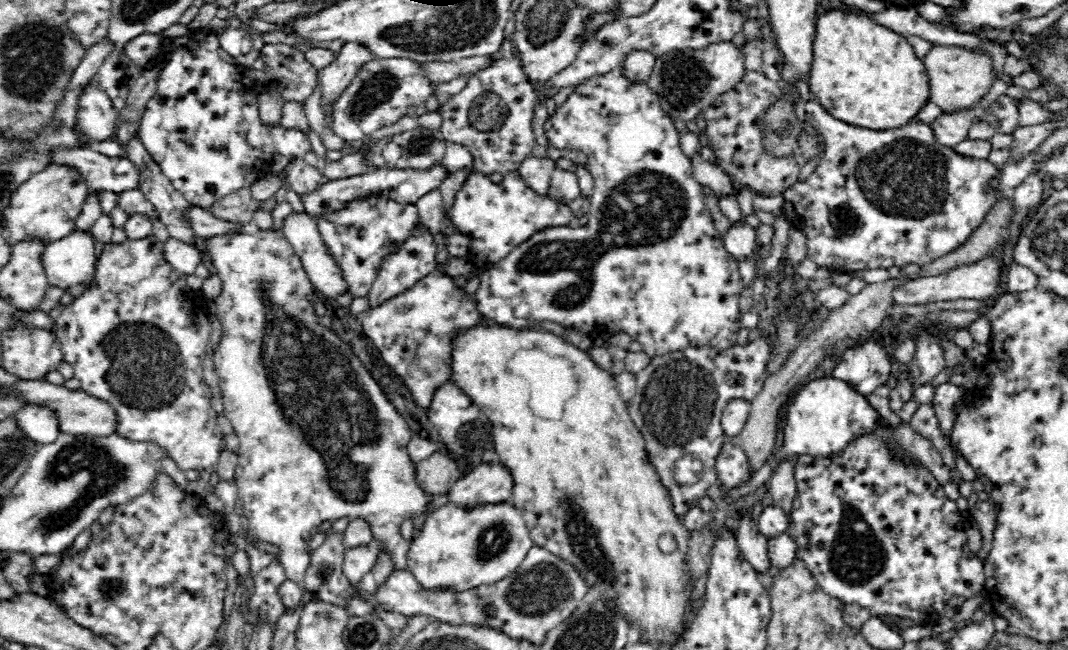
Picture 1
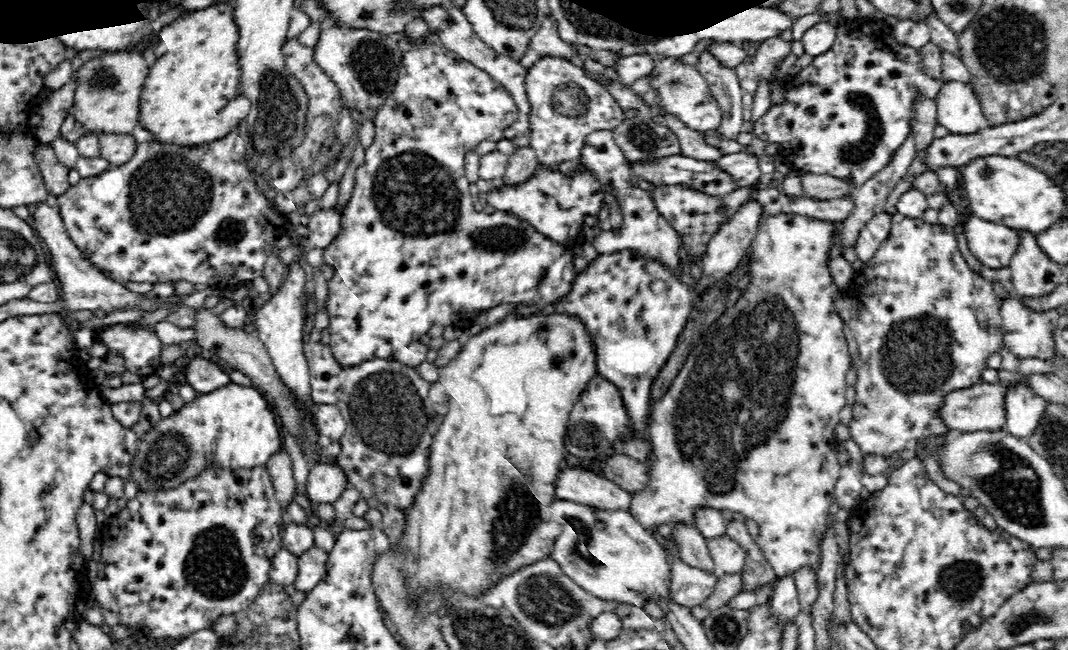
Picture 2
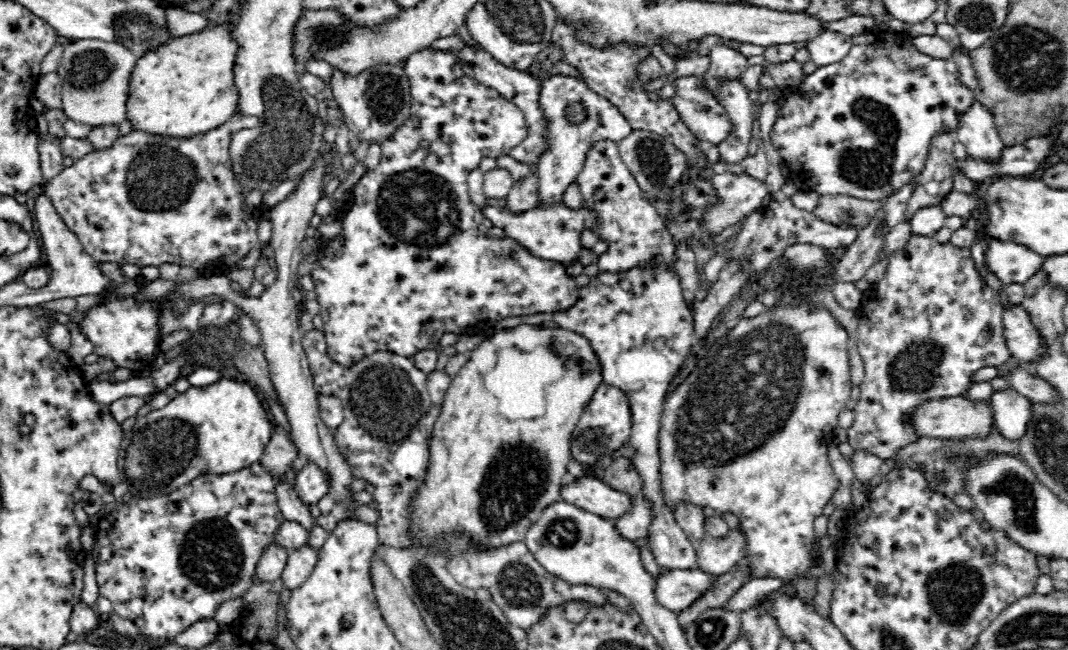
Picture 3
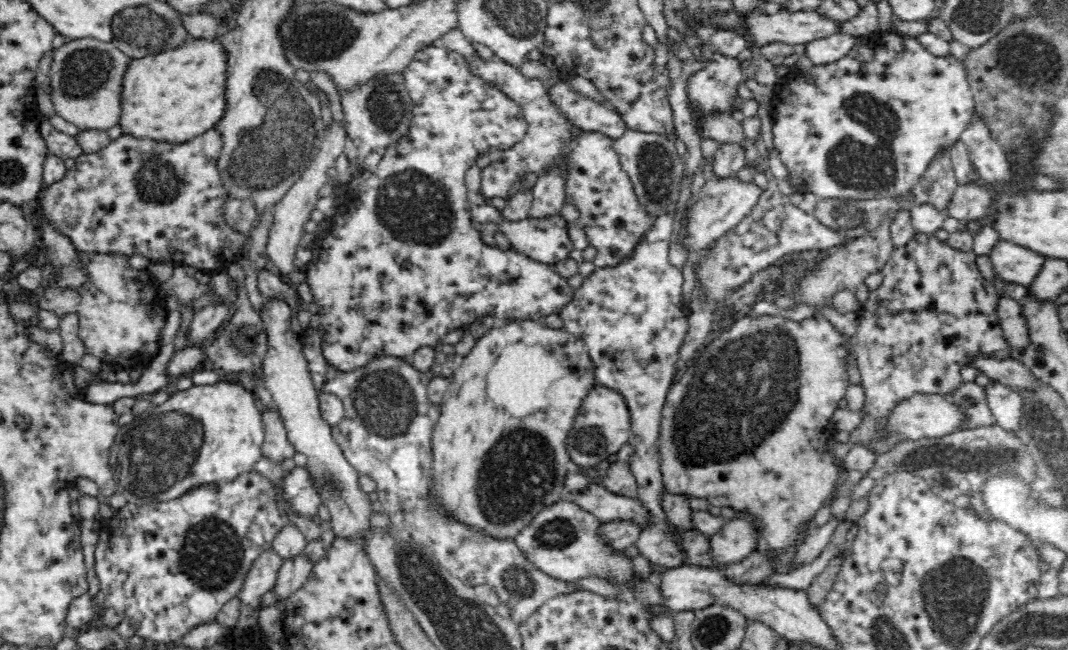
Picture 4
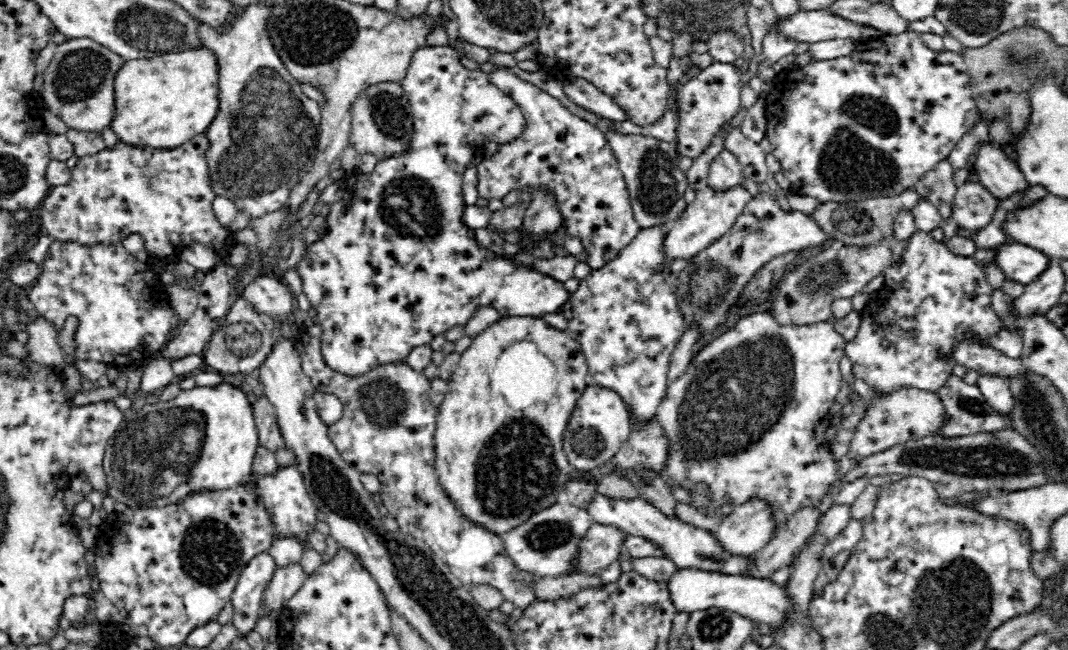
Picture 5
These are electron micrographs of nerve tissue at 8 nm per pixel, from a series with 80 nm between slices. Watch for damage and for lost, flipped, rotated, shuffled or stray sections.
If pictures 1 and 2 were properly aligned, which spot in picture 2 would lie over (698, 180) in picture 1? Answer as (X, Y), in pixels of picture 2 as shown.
(362, 166)

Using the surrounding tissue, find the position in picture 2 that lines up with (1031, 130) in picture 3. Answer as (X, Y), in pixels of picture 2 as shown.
(1012, 114)

